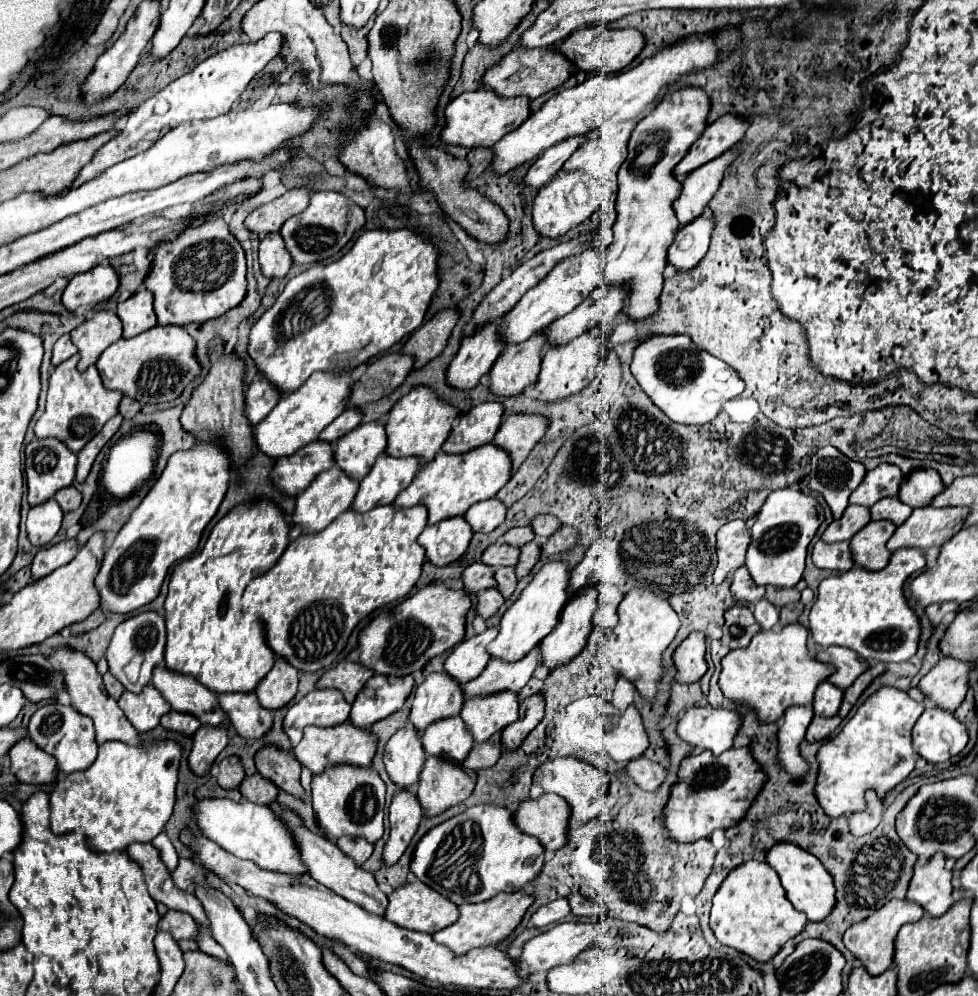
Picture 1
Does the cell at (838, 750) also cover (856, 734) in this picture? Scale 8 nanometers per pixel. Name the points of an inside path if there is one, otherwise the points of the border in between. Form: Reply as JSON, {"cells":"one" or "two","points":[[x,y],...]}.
{"cells":"one","points":[[842,747]]}

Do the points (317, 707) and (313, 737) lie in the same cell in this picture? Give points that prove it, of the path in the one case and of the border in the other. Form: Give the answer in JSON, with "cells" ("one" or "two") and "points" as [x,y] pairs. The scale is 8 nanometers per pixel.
{"cells":"two","points":[[293,747],[300,743],[300,740],[303,738],[303,731],[308,726],[329,728],[349,721]]}

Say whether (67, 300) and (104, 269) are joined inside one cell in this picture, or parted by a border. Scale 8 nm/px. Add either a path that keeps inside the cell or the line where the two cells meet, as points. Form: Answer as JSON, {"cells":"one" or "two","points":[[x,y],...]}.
{"cells":"one","points":[[68,296],[86,286]]}

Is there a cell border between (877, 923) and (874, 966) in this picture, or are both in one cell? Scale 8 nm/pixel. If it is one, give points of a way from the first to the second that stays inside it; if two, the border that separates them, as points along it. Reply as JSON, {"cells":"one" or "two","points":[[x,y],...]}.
{"cells":"one","points":[[883,946]]}

